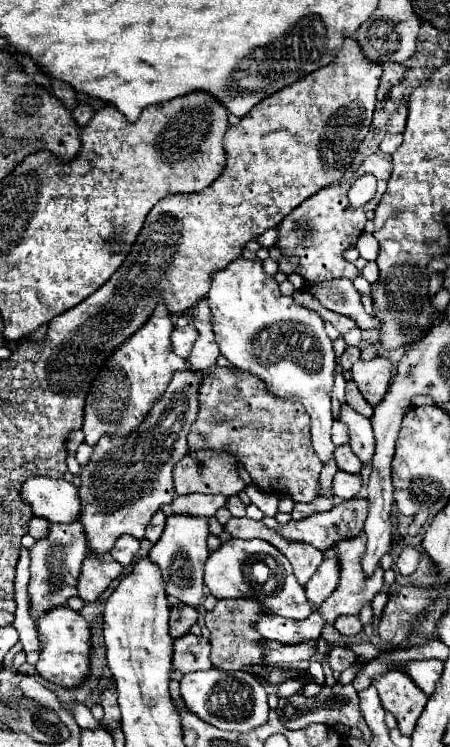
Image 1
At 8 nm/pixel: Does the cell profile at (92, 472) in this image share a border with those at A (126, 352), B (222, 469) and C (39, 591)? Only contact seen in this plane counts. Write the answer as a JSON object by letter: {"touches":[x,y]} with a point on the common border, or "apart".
{"A":{"touches":[146,415]},"B":{"touches":[173,472]},"C":{"touches":[83,534]}}

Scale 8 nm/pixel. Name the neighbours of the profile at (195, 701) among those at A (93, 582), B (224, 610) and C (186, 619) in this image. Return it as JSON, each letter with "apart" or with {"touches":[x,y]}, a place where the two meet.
{"A":"apart","B":{"touches":[229,671]},"C":"apart"}

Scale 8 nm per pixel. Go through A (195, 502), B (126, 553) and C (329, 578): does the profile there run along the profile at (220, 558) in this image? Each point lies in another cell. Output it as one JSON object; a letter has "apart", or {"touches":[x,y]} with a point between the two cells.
{"A":"apart","B":"apart","C":{"touches":[308,597]}}

